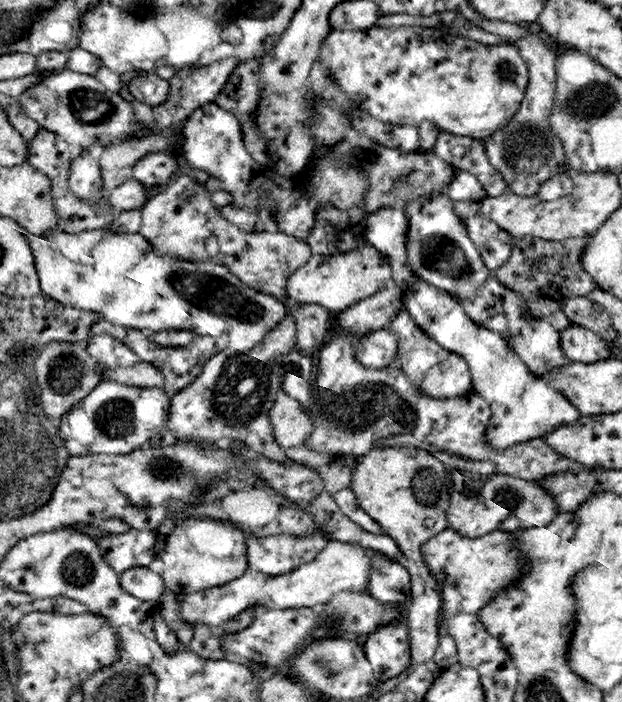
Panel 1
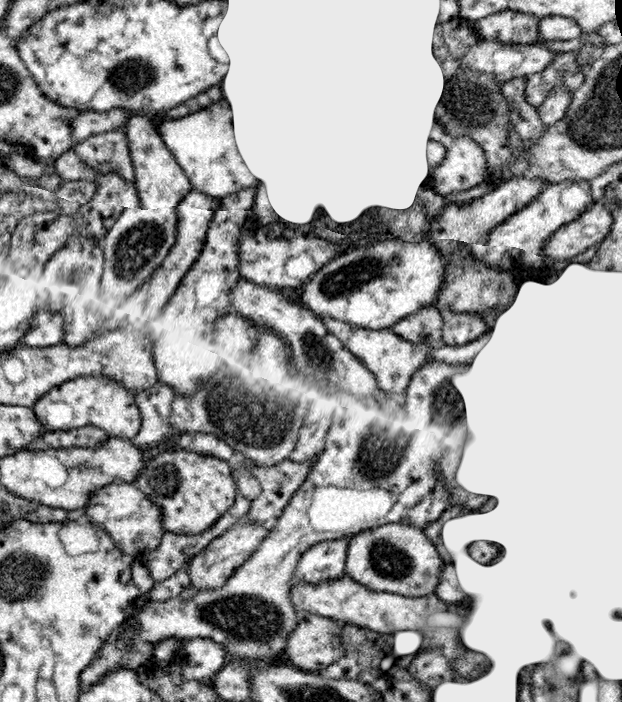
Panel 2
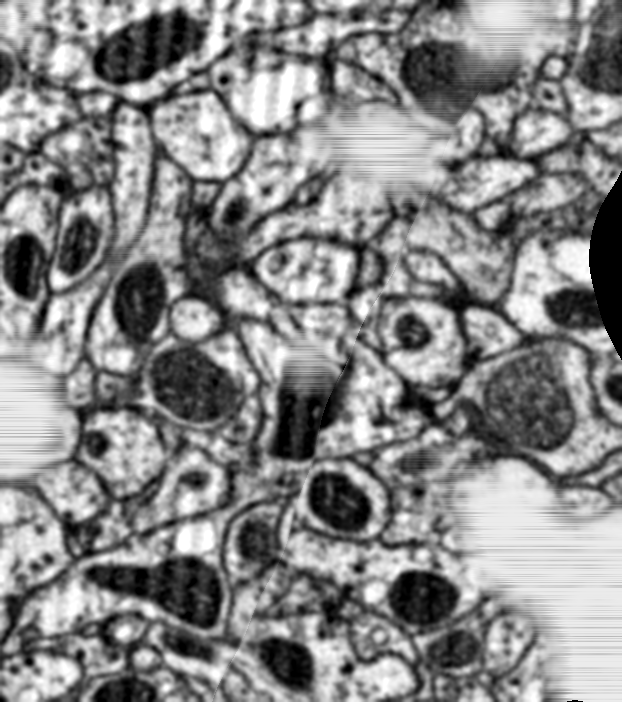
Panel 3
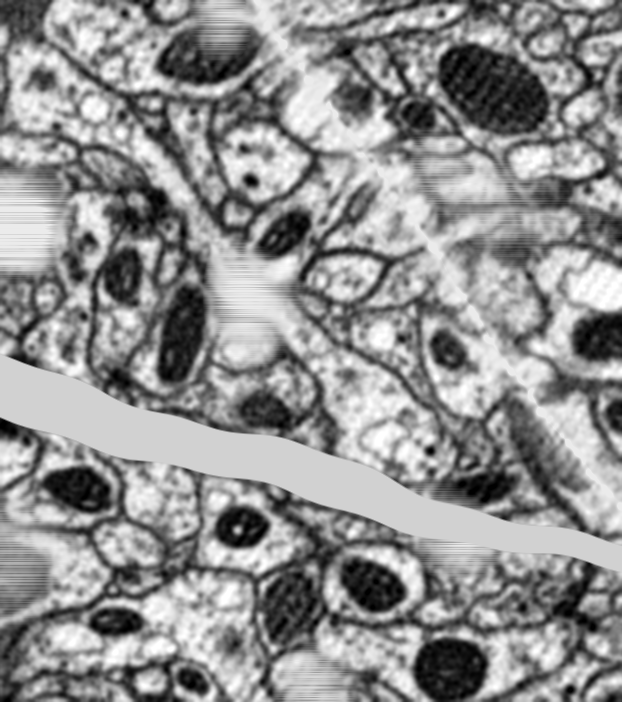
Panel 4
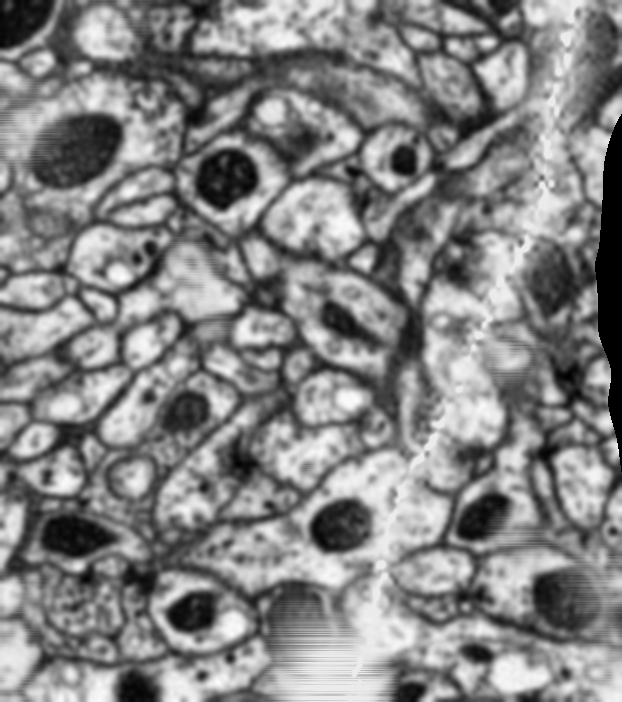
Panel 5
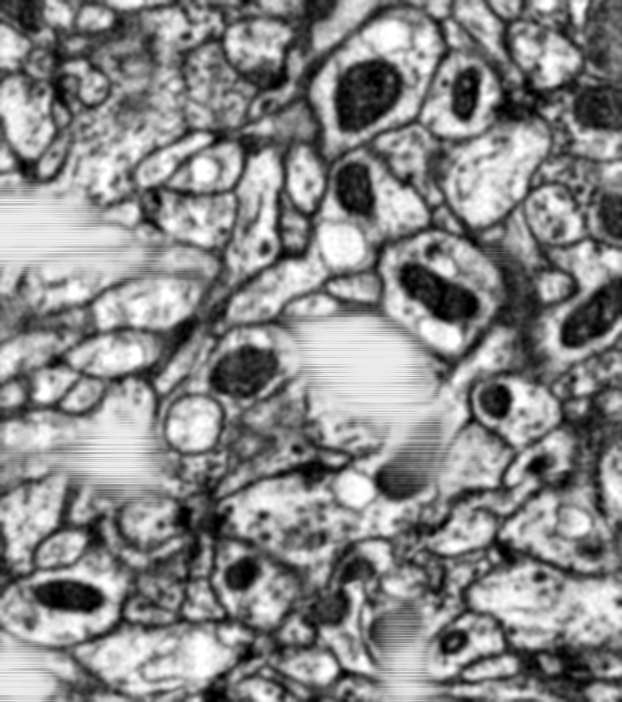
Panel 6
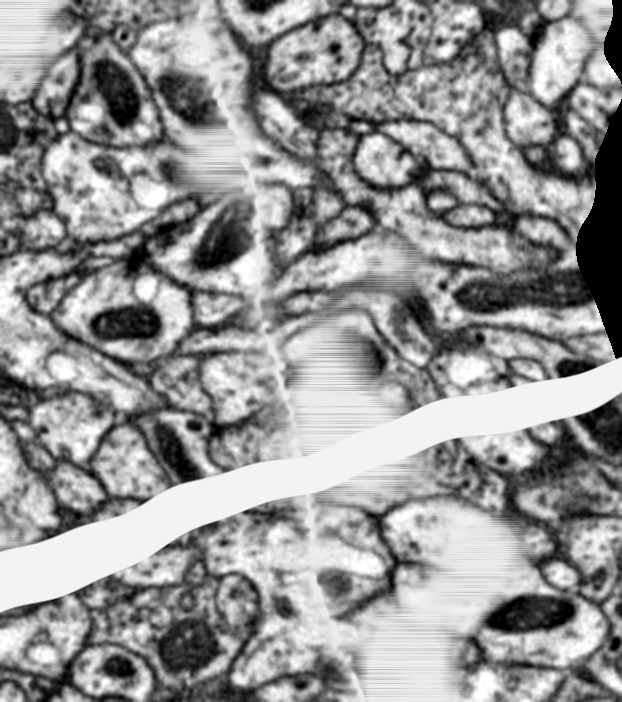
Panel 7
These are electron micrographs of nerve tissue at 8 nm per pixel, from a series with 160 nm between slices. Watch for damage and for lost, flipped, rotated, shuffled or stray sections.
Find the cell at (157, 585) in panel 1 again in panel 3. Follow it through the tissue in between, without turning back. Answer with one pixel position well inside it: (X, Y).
(417, 511)

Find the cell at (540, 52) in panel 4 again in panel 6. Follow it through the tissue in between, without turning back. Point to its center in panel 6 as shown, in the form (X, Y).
(57, 13)

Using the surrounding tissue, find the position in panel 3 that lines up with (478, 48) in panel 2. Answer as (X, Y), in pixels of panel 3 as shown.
(464, 30)

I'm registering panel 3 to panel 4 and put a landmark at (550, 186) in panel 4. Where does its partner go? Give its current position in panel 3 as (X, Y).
(527, 152)

